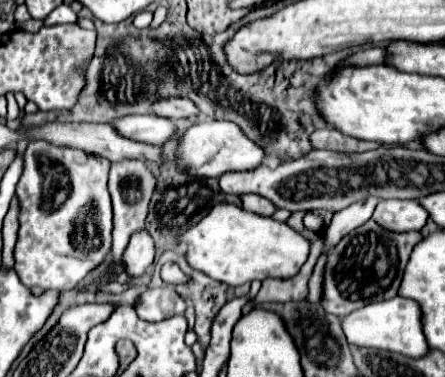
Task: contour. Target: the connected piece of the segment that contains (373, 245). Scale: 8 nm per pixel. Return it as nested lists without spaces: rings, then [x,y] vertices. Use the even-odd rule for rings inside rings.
[[[368,220],[360,228],[352,230],[336,248],[330,250],[324,274],[322,308],[342,318],[358,308],[364,308],[366,304],[394,298],[402,282],[402,272],[410,260],[410,252],[422,238],[424,236],[420,232],[388,232],[374,220]]]

